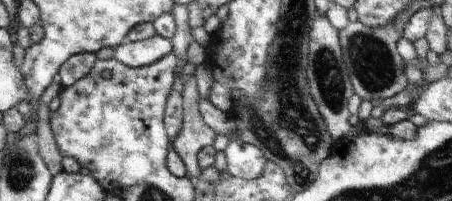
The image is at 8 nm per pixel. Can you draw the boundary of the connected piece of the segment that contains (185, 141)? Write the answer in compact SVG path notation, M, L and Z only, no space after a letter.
M191 75L185 81L181 97L184 98L183 127L179 135L175 138L175 141L172 142L171 147L180 154L181 161L184 161L185 169L187 169L187 177L195 180L201 172L197 153L203 147L211 146L217 137L217 133L210 127L207 127L207 124L203 121L199 113L199 108L197 107L199 93L194 75Z

